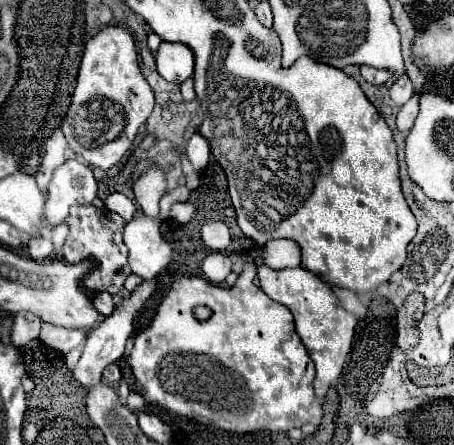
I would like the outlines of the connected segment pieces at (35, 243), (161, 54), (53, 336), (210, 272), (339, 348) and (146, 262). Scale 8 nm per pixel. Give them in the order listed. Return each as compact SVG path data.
M35 237L29 247L27 247L27 255L35 261L43 261L45 257L49 257L53 251L53 243L47 237Z
M163 41L155 53L155 61L157 61L157 71L165 81L183 83L193 75L195 59L193 53L187 49L187 45Z
M43 323L43 329L41 329L41 341L59 351L59 353L69 353L73 347L81 345L87 337L87 331L85 329L65 329L65 327L53 327L49 323Z
M211 253L209 257L205 257L205 261L201 265L205 277L213 283L221 283L231 273L231 267L233 267L231 259L223 253Z
M259 265L259 281L261 281L261 289L277 303L285 305L293 317L295 317L295 325L297 325L297 333L303 341L303 345L307 347L311 359L315 361L315 395L319 399L325 399L329 387L339 379L345 359L351 351L351 343L353 343L353 335L355 335L355 325L357 325L357 317L349 311L345 311L339 303L339 299L335 297L335 293L331 291L331 287L315 277L313 273L309 273L303 267L289 267L289 269L271 269L269 265Z
M139 215L125 227L123 241L129 249L129 265L141 279L157 277L171 261L171 247L159 233L161 221Z

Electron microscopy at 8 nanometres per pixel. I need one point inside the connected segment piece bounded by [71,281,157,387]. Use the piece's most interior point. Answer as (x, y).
(106, 343)

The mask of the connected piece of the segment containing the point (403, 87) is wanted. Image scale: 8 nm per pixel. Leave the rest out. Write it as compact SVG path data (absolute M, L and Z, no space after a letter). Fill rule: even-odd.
M401 75L393 85L391 85L391 99L395 101L395 105L397 107L403 107L409 99L411 99L411 95L413 95L413 85L411 85L411 81L409 81L409 77L407 75Z

